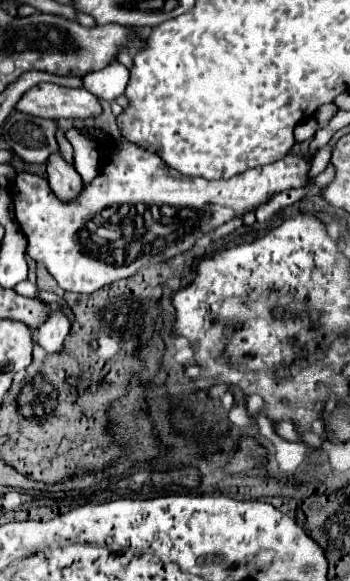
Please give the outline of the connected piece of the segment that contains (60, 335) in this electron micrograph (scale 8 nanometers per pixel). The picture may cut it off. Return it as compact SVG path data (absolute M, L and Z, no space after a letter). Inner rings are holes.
M46 303L48 307L48 321L34 329L34 341L38 341L46 353L56 353L64 349L64 339L70 331L70 321L64 313L64 309L56 303Z

